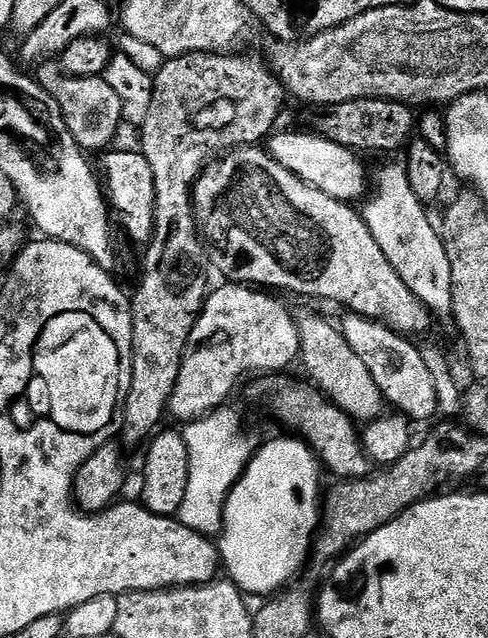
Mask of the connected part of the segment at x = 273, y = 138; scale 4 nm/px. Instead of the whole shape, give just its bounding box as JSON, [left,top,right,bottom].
[268,130,368,204]

